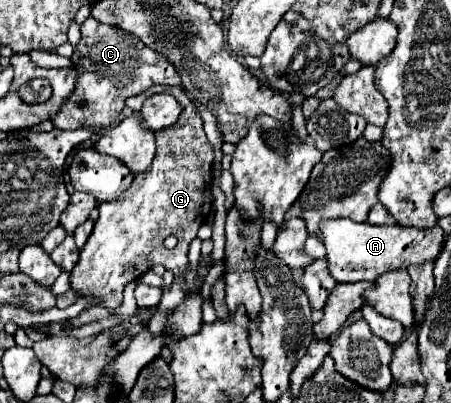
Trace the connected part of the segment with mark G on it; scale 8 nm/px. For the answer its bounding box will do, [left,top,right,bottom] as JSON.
[72,84,214,309]

